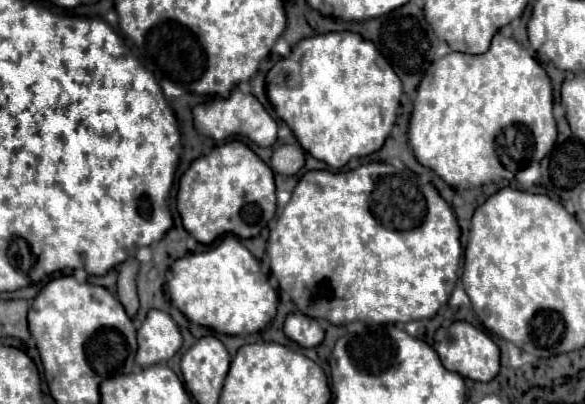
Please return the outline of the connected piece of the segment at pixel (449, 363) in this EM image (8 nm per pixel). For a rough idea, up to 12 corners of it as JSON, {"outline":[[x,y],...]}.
{"outline":[[469,322],[439,328],[433,348],[447,370],[489,382],[499,348]]}

